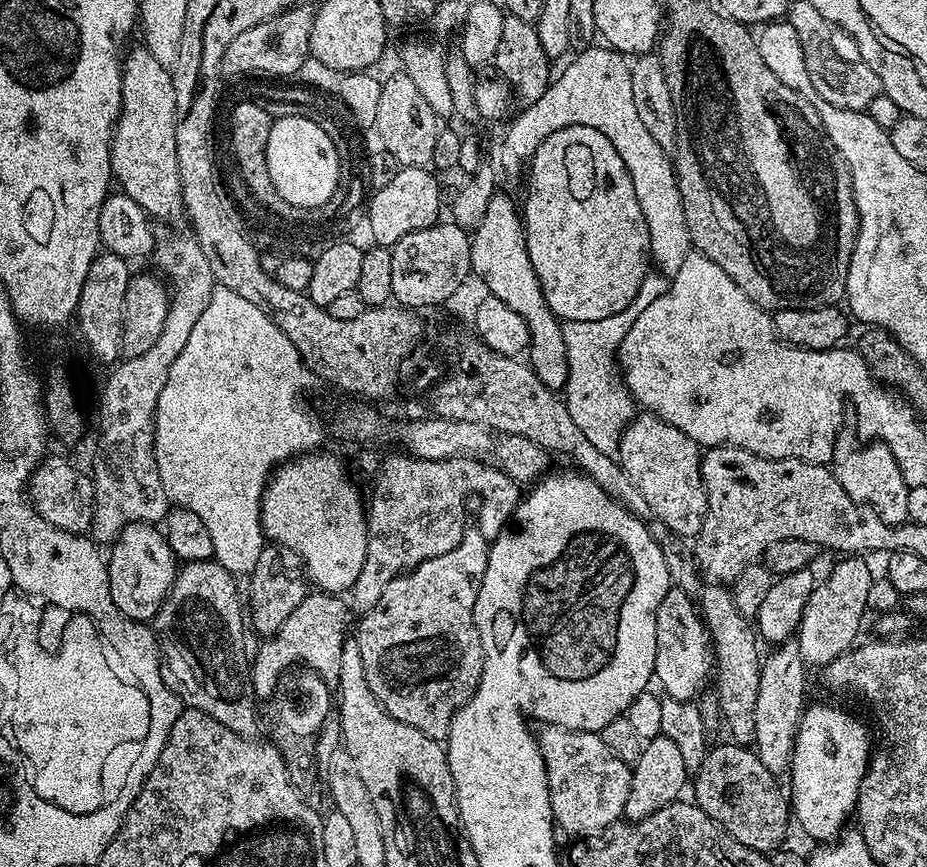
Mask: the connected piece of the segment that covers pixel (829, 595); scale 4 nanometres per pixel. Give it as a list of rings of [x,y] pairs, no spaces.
[[[840,558],[832,568],[832,573],[815,585],[813,592],[802,610],[799,628],[794,633],[796,645],[805,665],[822,670],[834,658],[848,651],[857,643],[856,635],[860,632],[860,623],[869,611],[867,594],[874,579],[874,573],[868,569],[867,559]]]

